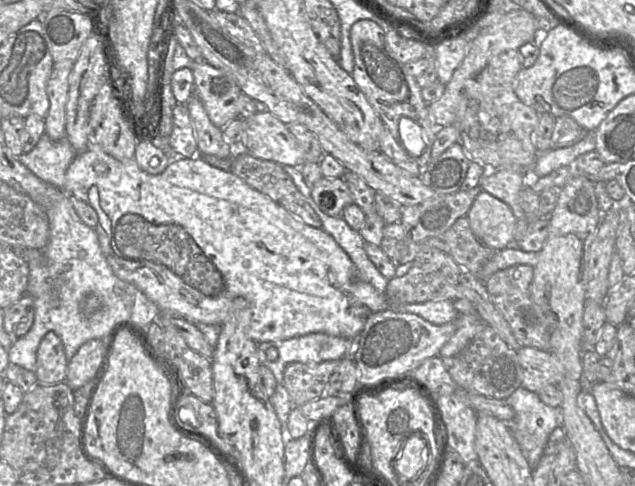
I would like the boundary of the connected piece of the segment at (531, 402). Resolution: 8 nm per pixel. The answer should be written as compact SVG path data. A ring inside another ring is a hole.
M523 387L517 388L505 401L513 409L514 418L503 423L512 433L524 457L534 470L543 456L550 435L556 428L563 426L561 407L547 406L540 400L538 393Z

